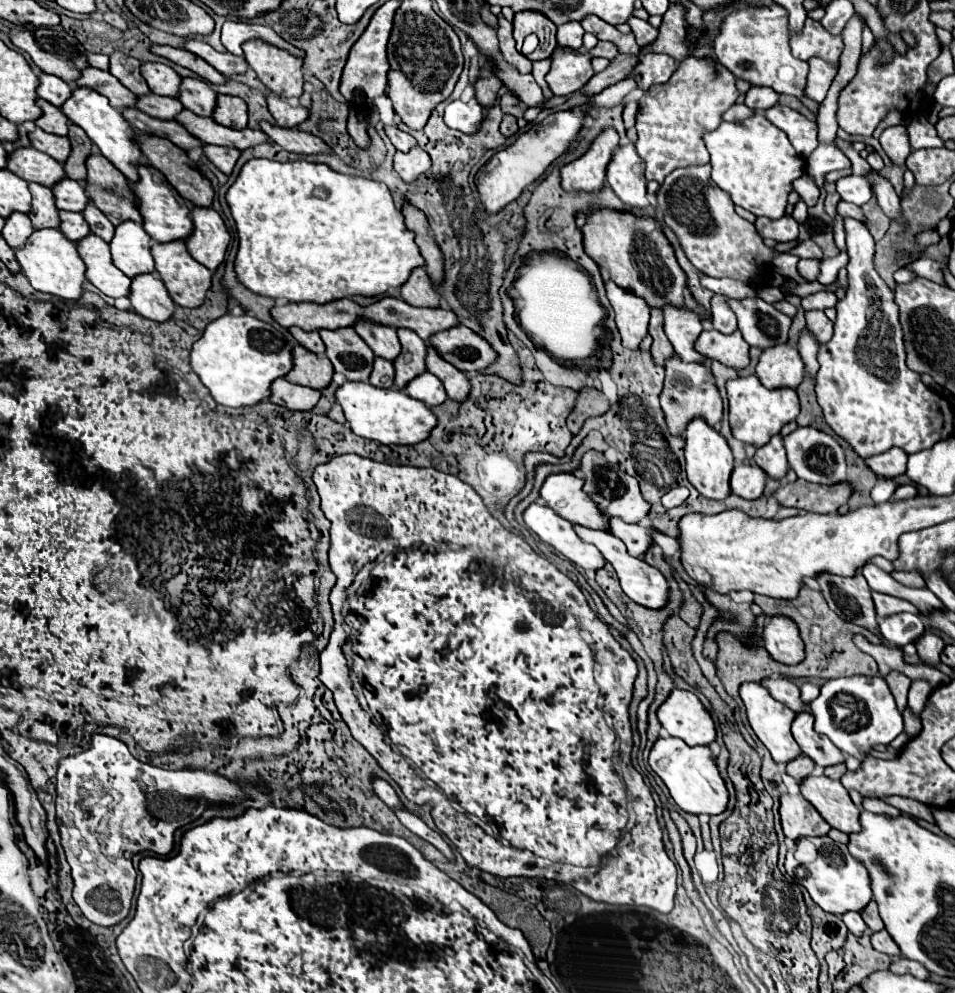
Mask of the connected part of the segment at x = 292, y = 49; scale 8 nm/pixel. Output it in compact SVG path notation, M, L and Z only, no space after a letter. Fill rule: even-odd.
M225 21L223 25L223 33L221 33L221 41L225 45L225 49L233 55L241 55L241 45L245 41L251 41L251 39L261 39L269 45L275 45L275 47L281 47L285 51L289 51L291 55L299 57L299 59L305 59L305 51L287 43L281 35L277 35L271 27L265 27L265 25L253 25L253 23L241 23L241 21Z

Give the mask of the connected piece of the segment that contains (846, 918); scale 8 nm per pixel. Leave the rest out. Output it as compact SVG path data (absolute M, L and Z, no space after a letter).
M847 911L847 913L841 915L841 919L853 935L863 935L867 931L867 927L865 927L865 923L863 923L863 919L857 911Z

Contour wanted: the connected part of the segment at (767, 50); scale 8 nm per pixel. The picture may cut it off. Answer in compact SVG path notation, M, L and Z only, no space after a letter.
M769 3L765 7L757 7L757 11L733 11L733 15L729 15L729 19L721 25L721 35L713 41L713 51L717 61L735 77L745 79L751 85L773 87L777 93L801 97L803 104L818 114L820 104L803 95L809 67L807 61L799 61L791 55L787 13L781 5Z

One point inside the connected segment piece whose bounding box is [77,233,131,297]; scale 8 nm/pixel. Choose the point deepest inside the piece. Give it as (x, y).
(94, 251)

